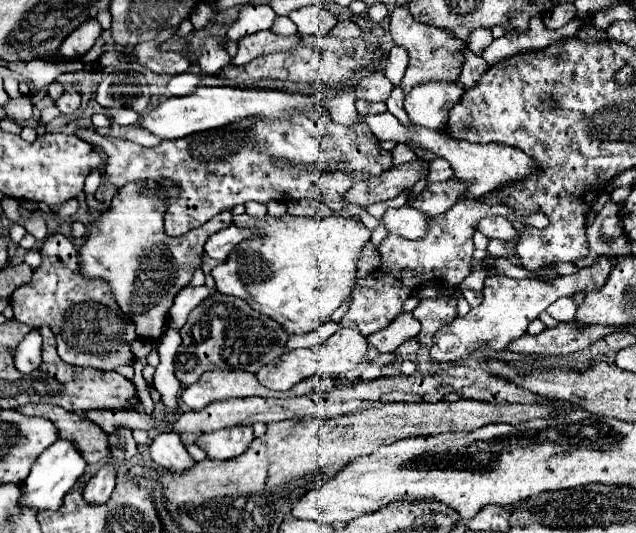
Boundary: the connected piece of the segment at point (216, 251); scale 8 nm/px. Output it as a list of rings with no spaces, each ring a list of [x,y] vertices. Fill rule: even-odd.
[[[232,224],[232,226],[228,226],[228,228],[224,228],[224,230],[220,230],[208,238],[208,242],[204,244],[204,254],[222,262],[228,258],[228,252],[232,252],[232,248],[236,244],[240,244],[240,240],[246,240],[252,236],[256,236],[256,232],[242,230],[242,228],[236,228]]]

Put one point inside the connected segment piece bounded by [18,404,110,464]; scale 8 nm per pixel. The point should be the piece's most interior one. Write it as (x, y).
(95, 443)

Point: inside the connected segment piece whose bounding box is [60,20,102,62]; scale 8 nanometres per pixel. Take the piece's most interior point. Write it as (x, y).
(81, 41)

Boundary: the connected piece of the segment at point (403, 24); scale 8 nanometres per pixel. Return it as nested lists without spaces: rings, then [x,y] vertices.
[[[396,6],[390,14],[390,36],[394,40],[394,46],[402,46],[408,52],[408,68],[400,82],[402,92],[406,94],[412,90],[412,86],[424,82],[424,80],[458,80],[462,64],[464,64],[464,40],[456,40],[450,36],[444,28],[428,26],[422,22],[416,22],[408,10],[408,6]]]

